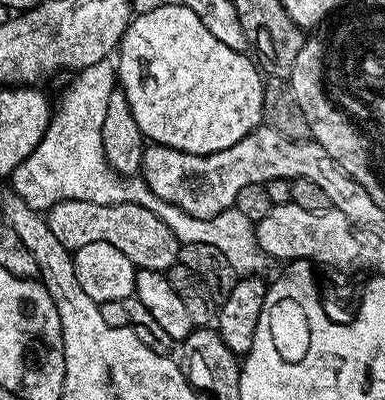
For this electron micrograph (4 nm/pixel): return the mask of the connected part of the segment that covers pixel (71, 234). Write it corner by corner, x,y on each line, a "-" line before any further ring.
63,200
49,207
47,221
59,244
71,252
83,248
83,244
106,242
119,248
119,252
123,252
123,256
127,256
138,270
167,272
178,265
181,243
177,241
177,231
163,224
155,212
139,204
91,204
87,200

